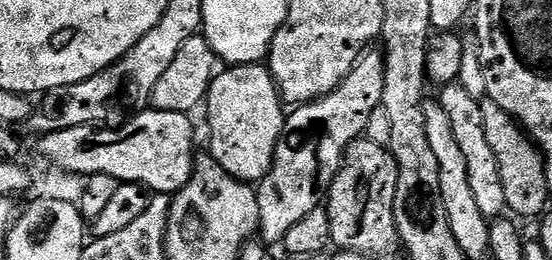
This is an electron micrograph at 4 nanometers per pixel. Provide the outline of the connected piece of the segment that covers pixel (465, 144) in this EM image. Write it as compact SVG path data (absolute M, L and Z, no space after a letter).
M451 82L441 89L437 97L440 106L448 113L452 131L456 133L456 142L464 153L464 162L468 162L468 186L472 186L472 194L476 197L476 206L480 206L480 214L487 218L498 218L507 211L504 198L504 186L500 182L500 166L496 162L496 154L492 154L492 145L484 135L484 114L481 103L472 98L459 82Z

